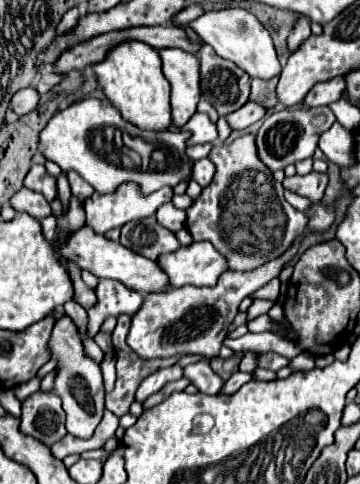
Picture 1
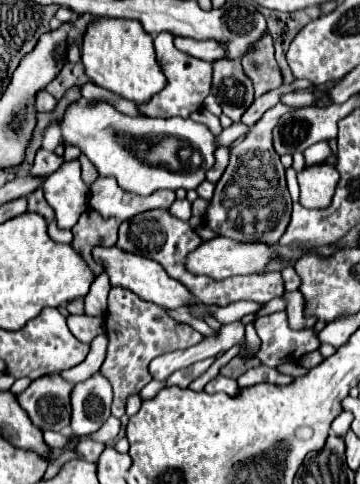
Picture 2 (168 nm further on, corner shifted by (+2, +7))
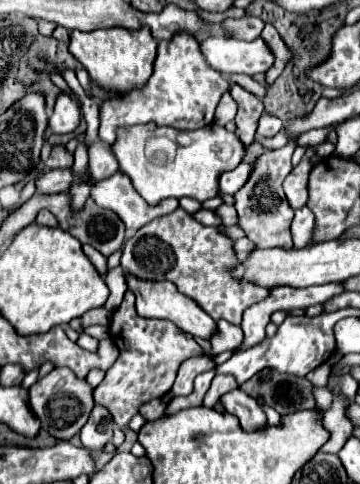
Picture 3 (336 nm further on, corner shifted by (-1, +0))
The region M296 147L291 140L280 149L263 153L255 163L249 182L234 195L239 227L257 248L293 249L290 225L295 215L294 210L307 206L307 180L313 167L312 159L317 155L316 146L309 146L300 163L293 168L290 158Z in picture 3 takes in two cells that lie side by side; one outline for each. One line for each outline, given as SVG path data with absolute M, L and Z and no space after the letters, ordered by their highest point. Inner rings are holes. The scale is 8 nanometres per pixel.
M291 140L280 149L263 153L255 163L249 182L234 195L239 227L246 233L246 238L253 241L257 248L293 249L290 225L295 213L288 205L282 185L293 169L290 158L296 147L295 142Z
M309 146L305 153L300 163L290 171L282 185L288 205L293 210L307 206L307 180L313 167L312 159L317 155L316 146Z

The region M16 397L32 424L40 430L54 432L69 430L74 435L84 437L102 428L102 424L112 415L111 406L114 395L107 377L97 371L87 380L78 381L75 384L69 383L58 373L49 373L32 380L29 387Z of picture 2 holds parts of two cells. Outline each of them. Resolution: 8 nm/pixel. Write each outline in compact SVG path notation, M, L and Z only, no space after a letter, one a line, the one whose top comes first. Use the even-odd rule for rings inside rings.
M97 371L87 380L75 383L70 395L71 417L69 432L84 437L94 434L112 415L111 383Z
M49 373L32 380L29 387L16 397L35 427L42 431L67 432L73 386L58 373Z

